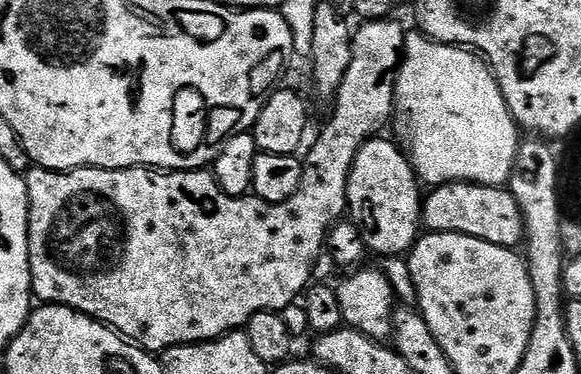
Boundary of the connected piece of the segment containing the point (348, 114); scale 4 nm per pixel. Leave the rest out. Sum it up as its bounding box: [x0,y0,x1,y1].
[24,17,408,353]

